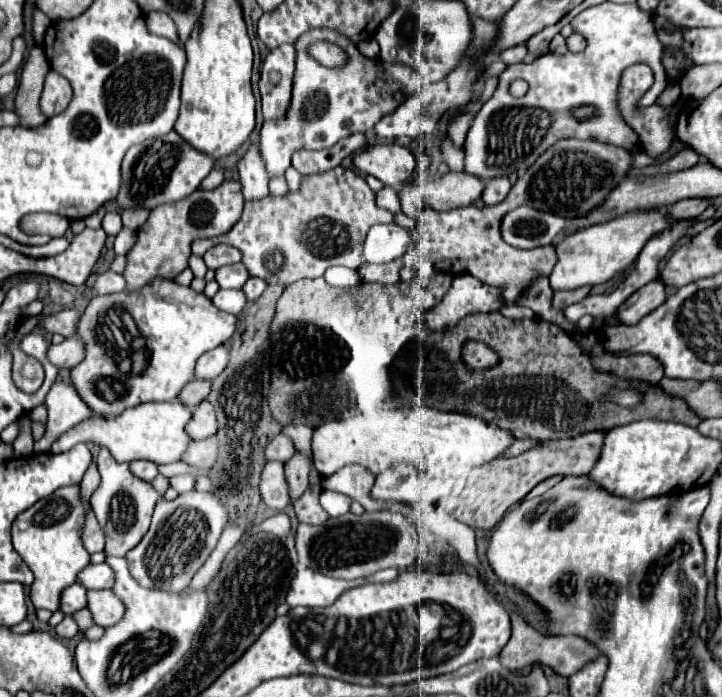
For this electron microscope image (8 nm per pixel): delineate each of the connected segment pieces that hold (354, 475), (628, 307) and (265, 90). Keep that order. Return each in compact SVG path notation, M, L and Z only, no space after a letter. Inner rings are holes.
M346 465L344 469L336 471L334 475L326 477L322 481L324 489L332 489L332 491L338 491L338 493L352 497L366 511L382 511L384 505L368 497L372 485L374 485L374 473L370 473L362 465Z
M654 279L640 287L630 299L618 309L618 319L622 325L636 325L644 315L654 311L666 301L666 285L660 279Z
M282 45L268 53L260 73L260 95L264 119L284 119L290 109L290 95L294 83L294 45Z

